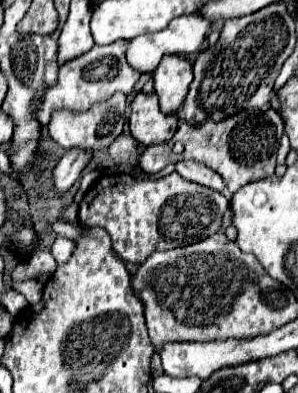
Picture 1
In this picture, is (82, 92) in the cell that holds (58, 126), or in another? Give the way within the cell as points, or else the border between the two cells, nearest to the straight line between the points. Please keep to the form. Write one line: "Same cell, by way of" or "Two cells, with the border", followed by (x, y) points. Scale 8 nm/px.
Two cells, with the border (47, 126), (54, 110), (85, 112), (91, 109), (94, 104), (108, 101), (115, 93), (122, 93), (126, 96)

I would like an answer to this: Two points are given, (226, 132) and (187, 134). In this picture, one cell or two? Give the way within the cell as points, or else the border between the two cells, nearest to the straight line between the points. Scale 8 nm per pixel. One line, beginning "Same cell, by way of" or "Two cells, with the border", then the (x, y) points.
Same cell, by way of (206, 132)

